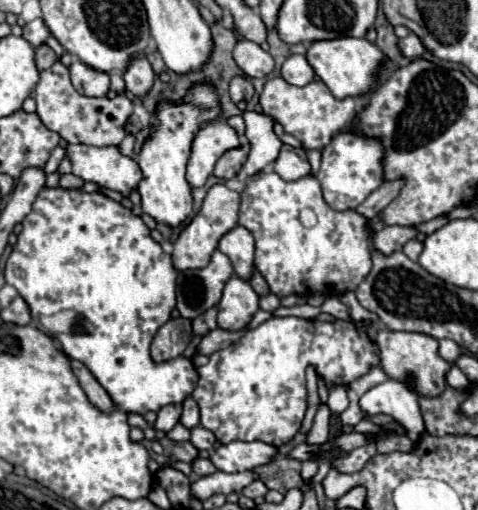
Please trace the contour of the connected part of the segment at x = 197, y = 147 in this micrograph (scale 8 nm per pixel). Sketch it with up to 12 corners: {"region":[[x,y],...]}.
{"region":[[228,123],[198,131],[188,159],[188,183],[202,187],[214,163],[242,147]]}

